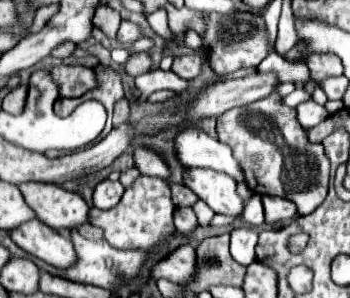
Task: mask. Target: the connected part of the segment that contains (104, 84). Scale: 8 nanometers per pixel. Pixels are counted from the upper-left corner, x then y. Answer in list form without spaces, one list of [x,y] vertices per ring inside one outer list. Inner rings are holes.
[[[110,69],[96,71],[96,77],[98,77],[98,89],[86,93],[82,99],[84,101],[86,99],[96,99],[96,101],[100,101],[106,107],[108,123],[106,123],[106,129],[102,131],[102,135],[106,135],[112,129],[112,107],[114,107],[114,101],[124,97],[124,87],[122,87],[120,75],[114,75],[114,71],[110,71]]]

